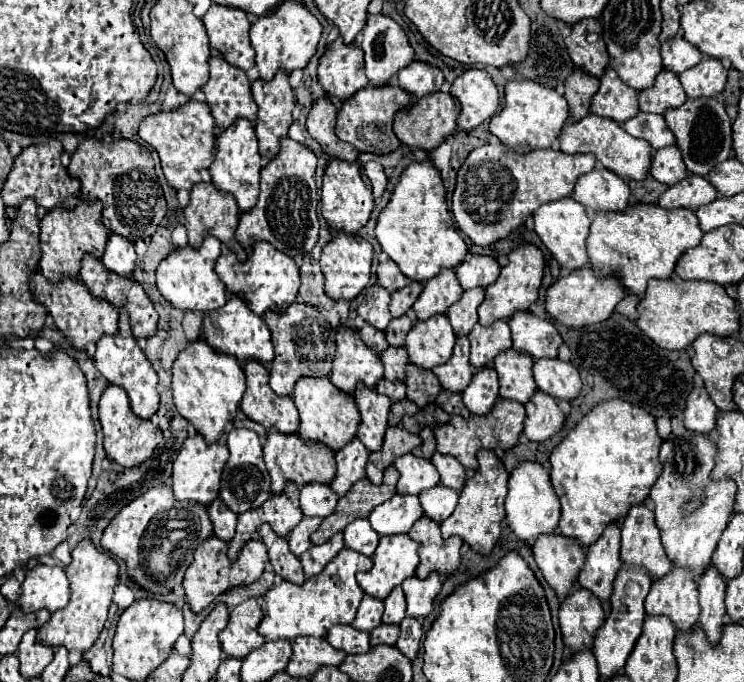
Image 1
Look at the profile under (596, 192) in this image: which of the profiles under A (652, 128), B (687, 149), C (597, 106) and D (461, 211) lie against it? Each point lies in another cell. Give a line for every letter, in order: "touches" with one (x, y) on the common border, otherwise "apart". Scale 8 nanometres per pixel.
A: apart
B: apart
C: apart
D: touches (581, 175)

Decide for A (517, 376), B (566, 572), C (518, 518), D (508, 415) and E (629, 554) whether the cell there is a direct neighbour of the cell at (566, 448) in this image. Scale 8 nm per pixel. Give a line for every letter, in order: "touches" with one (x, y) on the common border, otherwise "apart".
A: apart
B: touches (570, 536)
C: touches (555, 494)
D: apart
E: touches (629, 509)

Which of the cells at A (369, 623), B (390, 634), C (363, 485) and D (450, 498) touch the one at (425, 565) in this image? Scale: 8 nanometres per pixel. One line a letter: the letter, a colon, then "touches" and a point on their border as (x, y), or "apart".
A: apart
B: apart
C: apart
D: touches (431, 518)

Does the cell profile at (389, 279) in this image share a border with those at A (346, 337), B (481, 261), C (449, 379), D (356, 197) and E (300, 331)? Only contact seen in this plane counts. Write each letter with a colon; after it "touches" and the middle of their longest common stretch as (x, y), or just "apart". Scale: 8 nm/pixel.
A: apart
B: apart
C: apart
D: apart
E: apart

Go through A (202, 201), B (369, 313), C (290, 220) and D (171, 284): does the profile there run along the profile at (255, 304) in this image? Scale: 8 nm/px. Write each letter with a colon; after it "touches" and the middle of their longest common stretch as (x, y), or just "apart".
A: touches (236, 254)
B: apart
C: touches (273, 246)
D: touches (217, 273)

